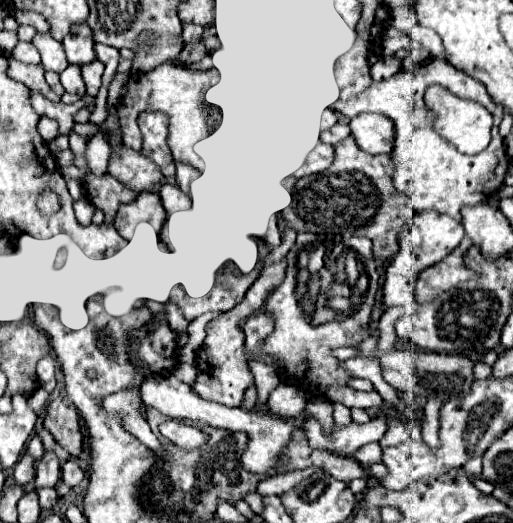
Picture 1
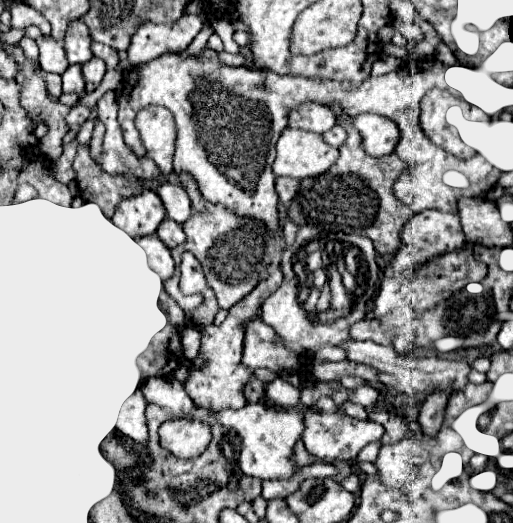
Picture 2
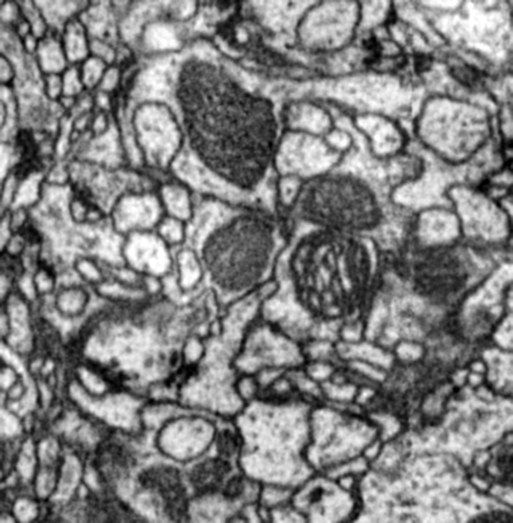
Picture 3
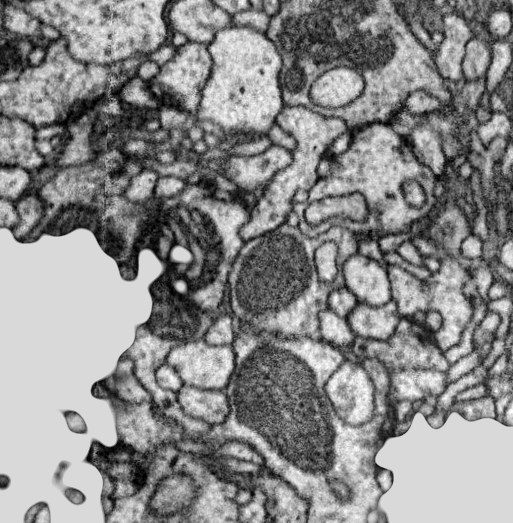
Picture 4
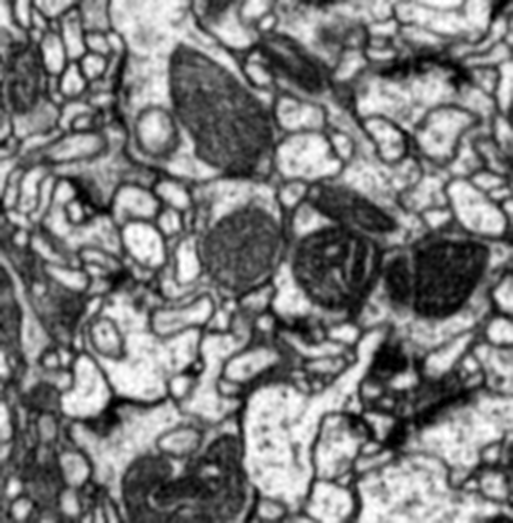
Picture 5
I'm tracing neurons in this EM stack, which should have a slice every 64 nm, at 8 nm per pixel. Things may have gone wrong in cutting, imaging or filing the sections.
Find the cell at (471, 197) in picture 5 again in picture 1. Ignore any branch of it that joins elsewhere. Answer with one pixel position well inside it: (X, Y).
(488, 228)

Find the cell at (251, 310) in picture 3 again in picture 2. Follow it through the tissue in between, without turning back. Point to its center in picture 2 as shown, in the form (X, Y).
(220, 386)

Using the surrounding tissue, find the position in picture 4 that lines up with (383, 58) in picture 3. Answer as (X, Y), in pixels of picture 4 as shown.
(121, 459)

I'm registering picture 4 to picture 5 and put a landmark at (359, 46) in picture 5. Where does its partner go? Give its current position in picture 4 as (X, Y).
(145, 472)

